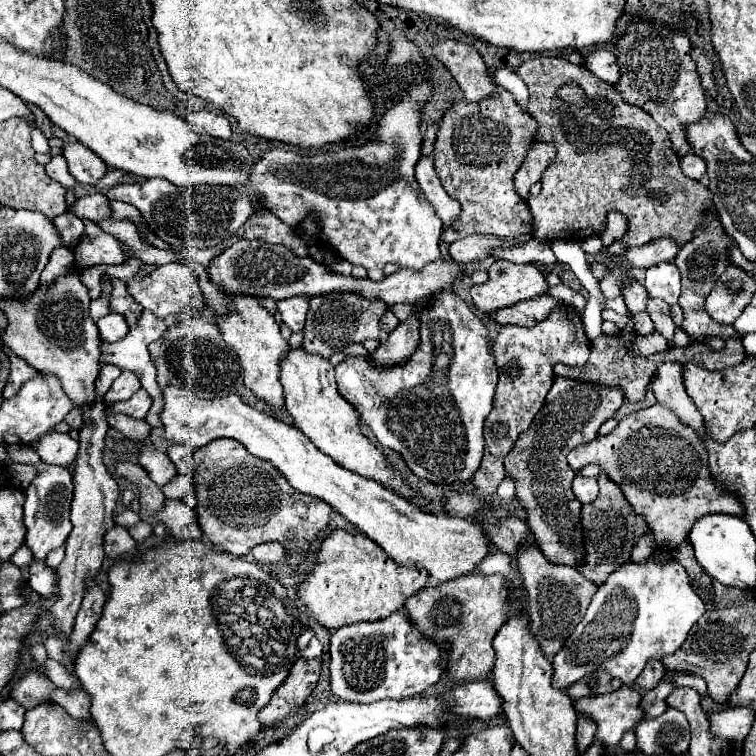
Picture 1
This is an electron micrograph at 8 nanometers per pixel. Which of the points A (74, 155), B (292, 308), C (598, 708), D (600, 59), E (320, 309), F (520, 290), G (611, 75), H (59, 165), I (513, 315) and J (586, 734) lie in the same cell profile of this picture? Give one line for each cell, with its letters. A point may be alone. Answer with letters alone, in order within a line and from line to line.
A
B
C
D G
E
F
H
I
J

